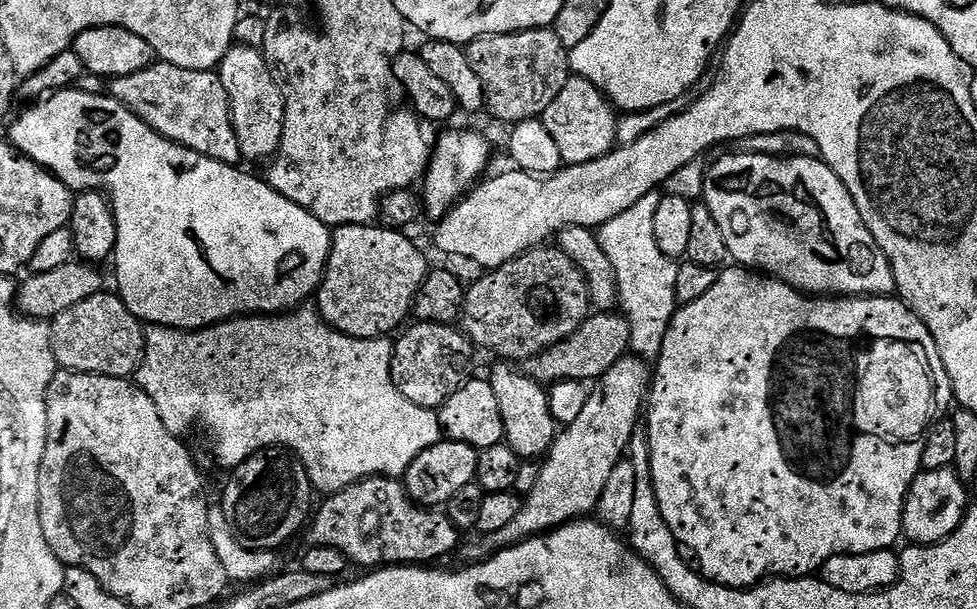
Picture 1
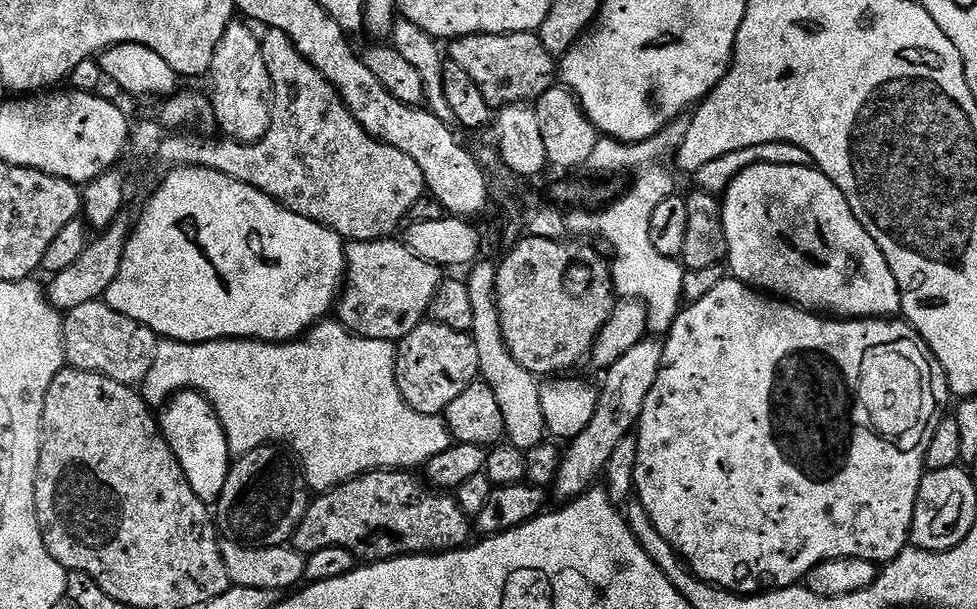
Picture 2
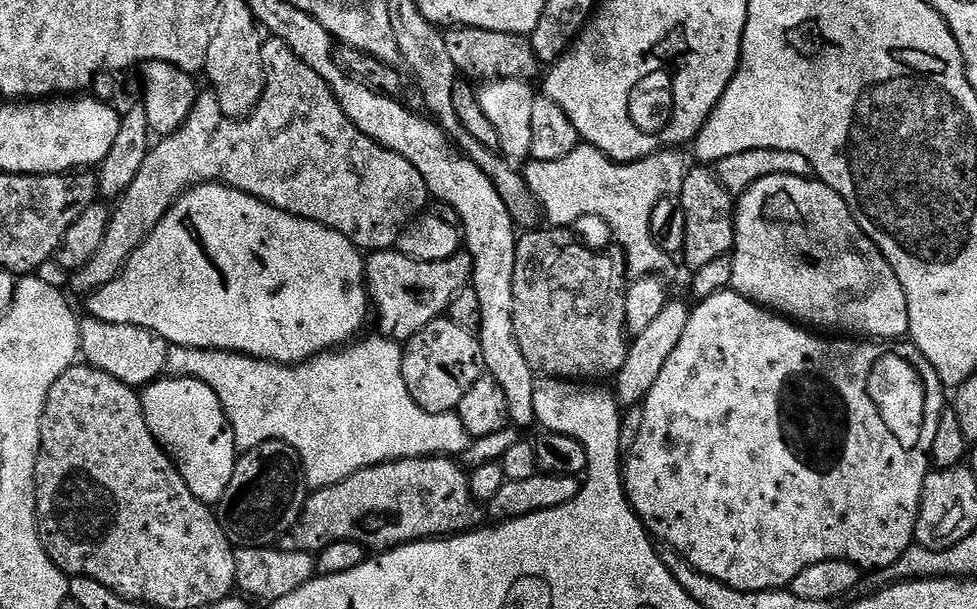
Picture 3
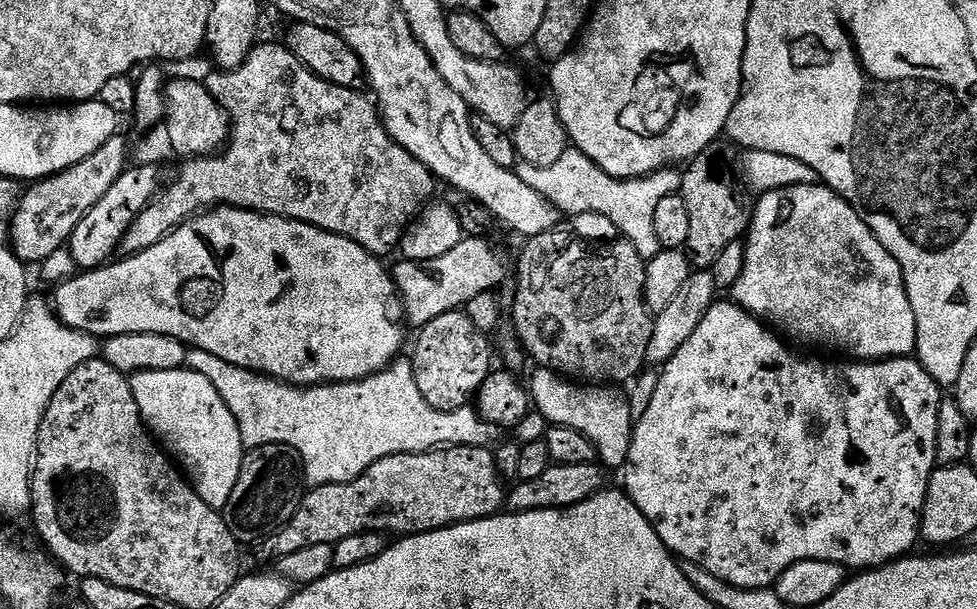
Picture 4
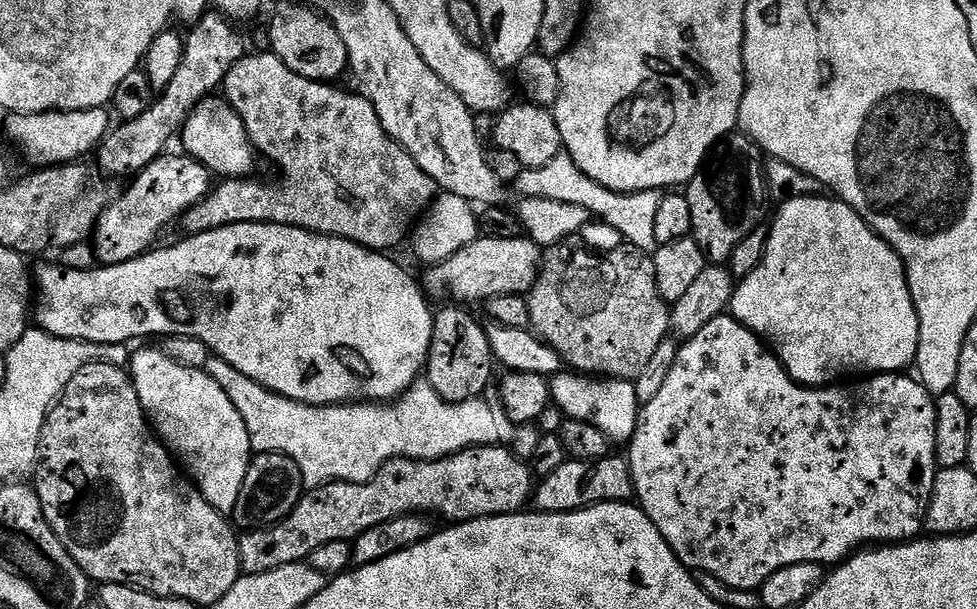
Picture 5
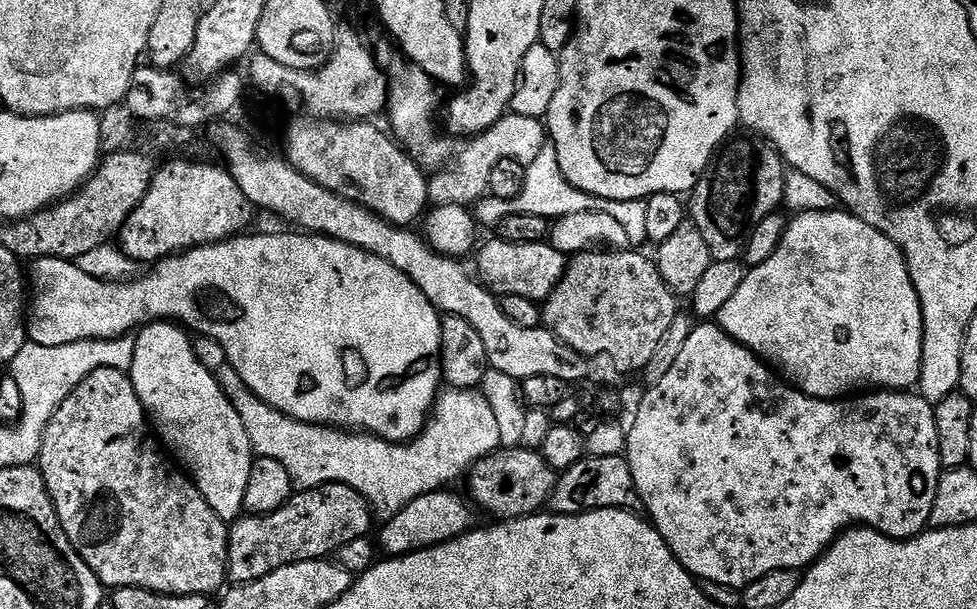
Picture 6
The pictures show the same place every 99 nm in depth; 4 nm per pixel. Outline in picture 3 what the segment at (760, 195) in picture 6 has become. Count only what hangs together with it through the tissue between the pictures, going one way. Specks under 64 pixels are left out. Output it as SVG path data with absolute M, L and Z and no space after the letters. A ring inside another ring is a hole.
M689 167L686 178L682 182L682 190L678 193L682 202L682 210L686 210L686 242L682 259L688 270L695 270L714 262L714 258L722 258L729 255L736 246L736 205L734 196L728 192L720 178L711 167Z

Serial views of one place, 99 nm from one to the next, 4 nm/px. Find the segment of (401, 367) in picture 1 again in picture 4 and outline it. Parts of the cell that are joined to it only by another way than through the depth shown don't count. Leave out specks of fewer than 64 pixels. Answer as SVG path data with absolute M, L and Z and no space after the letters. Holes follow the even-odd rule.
M457 310L442 314L442 318L434 318L426 327L419 329L416 340L416 349L410 353L412 369L414 370L414 382L418 382L418 390L422 390L422 398L434 406L434 410L453 412L459 408L467 408L473 403L474 397L480 391L482 382L486 382L488 375L494 371L494 348L490 345L489 337L482 334L482 330L474 327L470 322L467 311Z

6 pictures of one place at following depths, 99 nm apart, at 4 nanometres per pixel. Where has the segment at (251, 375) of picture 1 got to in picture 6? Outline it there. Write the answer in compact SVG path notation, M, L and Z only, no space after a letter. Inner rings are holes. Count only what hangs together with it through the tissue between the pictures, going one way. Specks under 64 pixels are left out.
M227 366L218 373L220 389L226 394L226 398L238 410L238 418L242 418L242 426L246 426L246 434L250 434L253 453L257 457L265 456L274 458L286 466L293 485L297 489L320 488L323 484L345 484L358 494L367 498L372 506L373 513L377 517L387 518L398 514L414 498L422 494L441 491L451 480L456 480L465 475L472 465L477 464L481 458L501 447L497 419L494 418L493 408L487 402L480 390L475 388L448 388L441 391L435 405L434 415L424 425L420 435L407 442L393 442L381 440L379 436L365 434L360 430L341 430L329 428L327 424L307 424L298 422L278 410L274 410L266 402L262 402L238 378L233 368Z

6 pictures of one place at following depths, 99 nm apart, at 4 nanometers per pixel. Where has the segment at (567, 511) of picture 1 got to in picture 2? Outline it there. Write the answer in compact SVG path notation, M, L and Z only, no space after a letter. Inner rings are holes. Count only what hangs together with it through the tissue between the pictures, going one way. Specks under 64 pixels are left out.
M646 338L622 354L614 366L603 373L604 385L599 385L596 397L594 418L582 430L582 434L571 437L569 448L562 452L560 469L556 475L554 491L561 496L561 501L571 502L584 495L601 479L604 467L610 462L610 454L618 447L622 438L633 435L639 425L642 406L654 386L654 378L660 373L660 363L664 353L663 343L656 338Z

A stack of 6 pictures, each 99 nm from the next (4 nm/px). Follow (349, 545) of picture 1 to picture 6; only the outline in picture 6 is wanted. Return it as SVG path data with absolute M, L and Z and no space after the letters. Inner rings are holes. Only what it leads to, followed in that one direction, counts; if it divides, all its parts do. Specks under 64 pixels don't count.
M523 446L501 447L472 465L466 476L467 495L479 511L481 508L482 511L489 512L497 521L517 520L523 516L537 515L543 509L540 507L543 504L545 507L551 501L557 475L538 450ZM323 484L320 488L305 488L297 491L278 510L265 516L241 515L231 525L228 533L228 580L239 586L258 582L258 578L266 578L266 574L274 574L274 570L282 570L282 566L290 566L294 562L310 562L325 559L329 554L339 553L346 542L354 542L354 538L362 538L371 533L374 513L371 504L358 490L345 484Z

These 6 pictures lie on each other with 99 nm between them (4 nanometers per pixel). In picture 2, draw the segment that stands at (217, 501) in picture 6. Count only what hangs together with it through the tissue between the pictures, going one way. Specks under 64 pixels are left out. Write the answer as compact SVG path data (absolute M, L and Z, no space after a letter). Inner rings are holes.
M189 390L178 392L163 405L164 413L159 413L158 423L170 450L178 458L190 482L190 490L202 498L209 506L215 505L226 486L228 472L232 469L234 457L228 448L228 435L224 433L222 422L216 417L212 403L201 392Z

